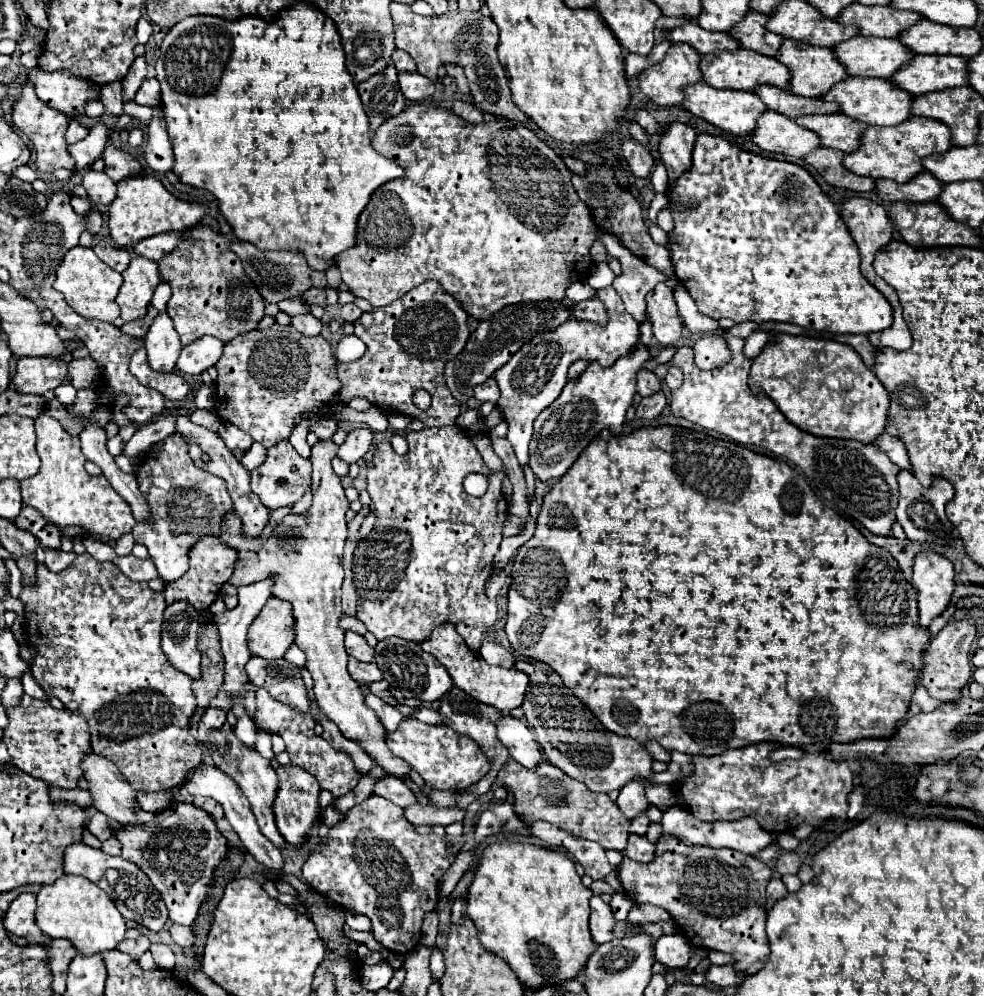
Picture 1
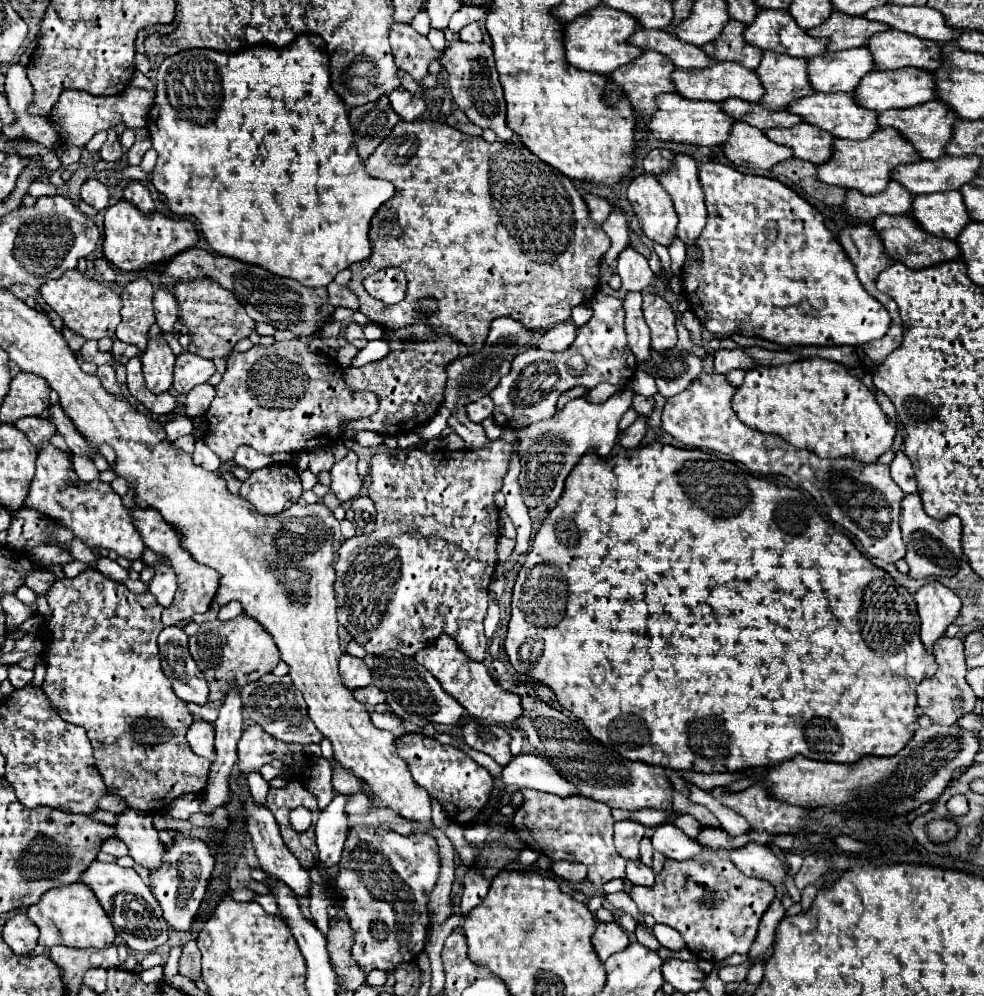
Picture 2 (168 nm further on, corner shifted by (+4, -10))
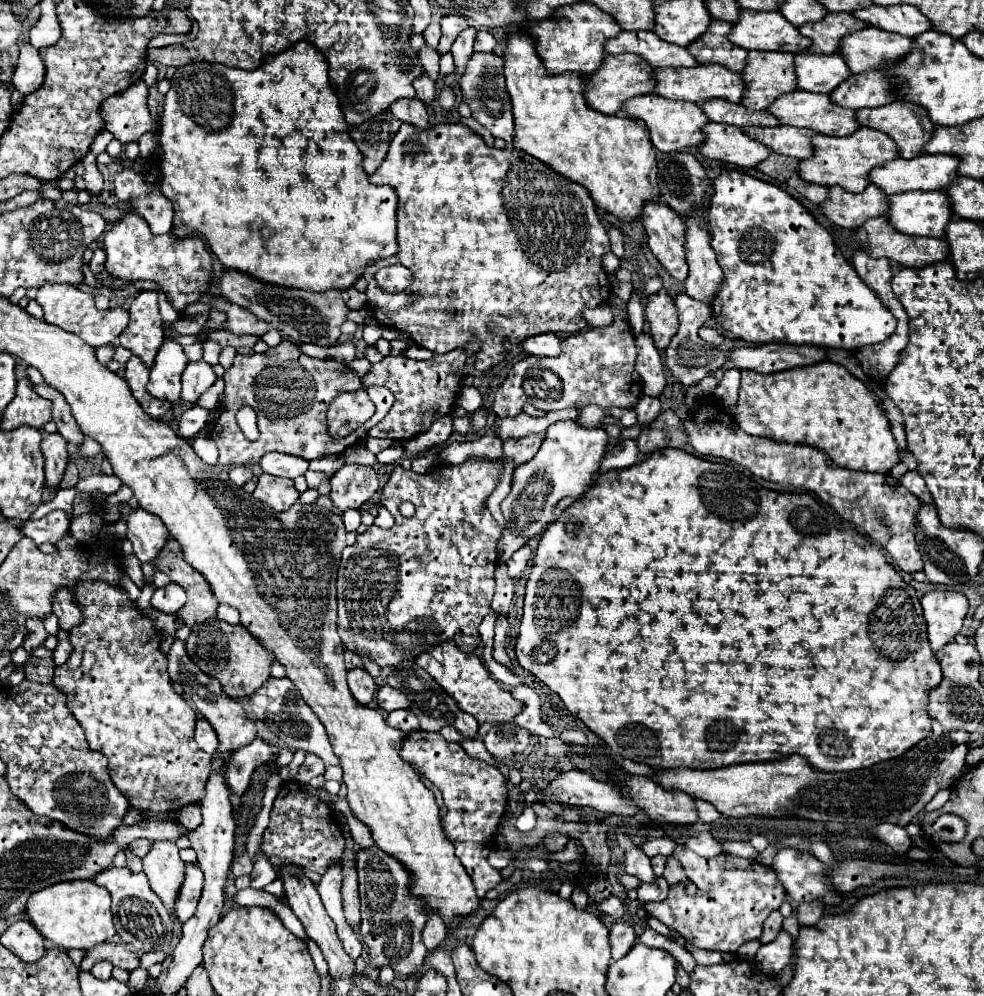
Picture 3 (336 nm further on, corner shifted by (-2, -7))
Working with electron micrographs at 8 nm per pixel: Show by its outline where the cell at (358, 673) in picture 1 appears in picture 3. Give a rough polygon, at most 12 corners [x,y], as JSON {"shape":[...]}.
{"shape":[[379,687],[377,703],[385,711],[409,707],[401,691]]}

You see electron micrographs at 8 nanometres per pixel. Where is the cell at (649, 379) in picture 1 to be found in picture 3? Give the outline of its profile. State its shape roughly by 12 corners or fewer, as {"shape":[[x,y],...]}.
{"shape":[[643,395],[635,407],[639,423],[649,425],[661,411],[657,397]]}

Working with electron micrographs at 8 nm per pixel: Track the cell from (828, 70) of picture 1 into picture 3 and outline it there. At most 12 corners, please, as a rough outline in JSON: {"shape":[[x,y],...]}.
{"shape":[[749,51],[743,105],[769,109],[797,89],[791,53]]}

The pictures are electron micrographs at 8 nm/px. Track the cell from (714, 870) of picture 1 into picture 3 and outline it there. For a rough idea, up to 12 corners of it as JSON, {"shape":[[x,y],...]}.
{"shape":[[679,845],[685,883],[651,917],[693,947],[737,953],[785,901],[775,873]]}

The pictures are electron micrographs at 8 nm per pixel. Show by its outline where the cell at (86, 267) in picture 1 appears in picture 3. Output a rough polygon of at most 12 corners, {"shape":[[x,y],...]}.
{"shape":[[45,283],[43,319],[95,349],[129,323],[123,307],[101,311],[69,283]]}

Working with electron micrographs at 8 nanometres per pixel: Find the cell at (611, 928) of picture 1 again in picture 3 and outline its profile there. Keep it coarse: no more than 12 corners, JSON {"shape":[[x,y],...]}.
{"shape":[[629,923],[611,925],[611,955],[621,959],[635,945]]}

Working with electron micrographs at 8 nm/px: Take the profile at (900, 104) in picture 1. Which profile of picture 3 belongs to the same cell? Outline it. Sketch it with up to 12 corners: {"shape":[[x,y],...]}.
{"shape":[[793,91],[769,113],[783,125],[845,137],[861,125],[857,111],[829,95]]}

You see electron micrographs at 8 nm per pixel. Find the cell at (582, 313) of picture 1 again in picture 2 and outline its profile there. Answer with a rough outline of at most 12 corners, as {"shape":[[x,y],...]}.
{"shape":[[571,322],[553,326],[535,346],[563,352],[573,344],[577,326]]}

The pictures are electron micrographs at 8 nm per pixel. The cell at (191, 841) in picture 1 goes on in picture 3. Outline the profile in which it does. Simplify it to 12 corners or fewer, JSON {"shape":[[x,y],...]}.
{"shape":[[185,863],[185,881],[175,899],[175,915],[185,923],[203,889],[199,863]]}

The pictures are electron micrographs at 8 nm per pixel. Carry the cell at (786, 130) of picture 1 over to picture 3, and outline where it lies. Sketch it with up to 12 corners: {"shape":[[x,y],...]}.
{"shape":[[707,123],[699,151],[749,169],[773,153],[741,127]]}

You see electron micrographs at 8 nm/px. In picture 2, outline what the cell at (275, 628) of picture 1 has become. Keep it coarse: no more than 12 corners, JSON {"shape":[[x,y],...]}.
{"shape":[[243,614],[199,624],[189,652],[211,702],[269,674],[273,638]]}

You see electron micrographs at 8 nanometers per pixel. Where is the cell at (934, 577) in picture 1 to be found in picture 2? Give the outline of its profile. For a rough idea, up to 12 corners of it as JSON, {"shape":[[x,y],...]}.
{"shape":[[941,582],[915,594],[927,650],[959,616],[961,600]]}

